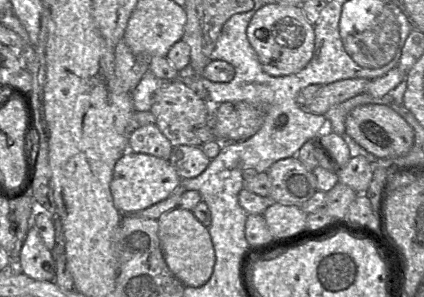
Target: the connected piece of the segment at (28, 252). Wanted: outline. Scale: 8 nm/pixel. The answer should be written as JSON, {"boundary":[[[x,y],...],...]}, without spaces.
{"boundary":[[[30,226],[19,253],[21,273],[38,281],[53,281],[55,264],[52,252],[43,243],[38,231]]]}

